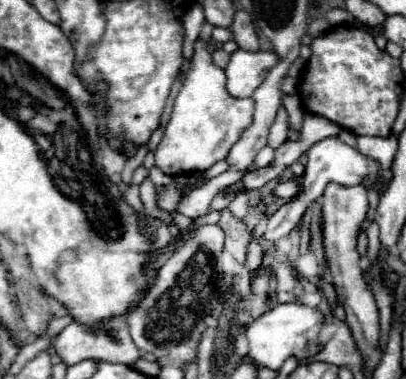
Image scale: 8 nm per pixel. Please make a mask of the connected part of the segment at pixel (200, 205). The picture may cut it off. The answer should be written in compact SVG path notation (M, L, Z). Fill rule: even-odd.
M229 169L229 171L221 173L219 177L203 183L203 185L191 187L191 189L181 197L181 201L179 201L179 205L177 205L177 211L183 213L183 215L187 215L187 217L191 217L191 219L201 217L203 213L209 211L209 203L213 201L213 197L215 197L221 189L237 183L239 179L241 179L241 173L237 173L235 169Z

